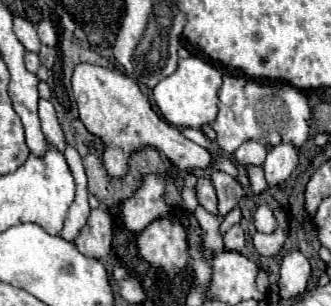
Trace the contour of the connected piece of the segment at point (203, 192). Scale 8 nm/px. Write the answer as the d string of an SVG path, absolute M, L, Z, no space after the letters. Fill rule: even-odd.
M200 176L194 192L196 192L196 198L198 198L200 206L204 206L212 214L218 214L218 206L216 206L218 200L216 200L216 192L214 192L214 186L212 186L212 180L210 178Z

